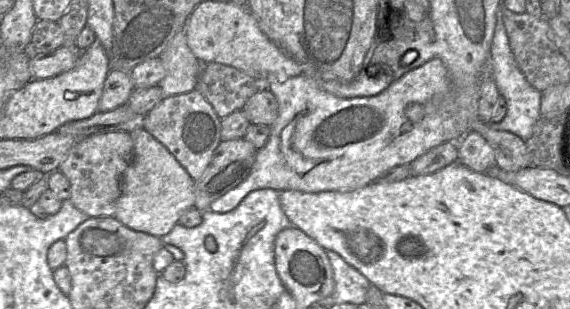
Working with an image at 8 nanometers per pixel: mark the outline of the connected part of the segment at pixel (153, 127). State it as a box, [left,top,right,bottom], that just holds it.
[143,89,221,181]

